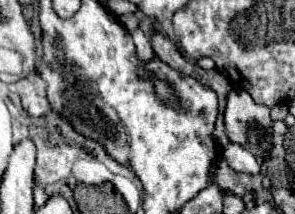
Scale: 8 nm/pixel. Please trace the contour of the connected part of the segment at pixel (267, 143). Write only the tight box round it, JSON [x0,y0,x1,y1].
[225,89,273,161]

